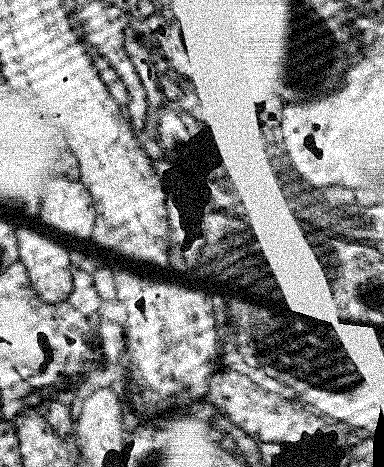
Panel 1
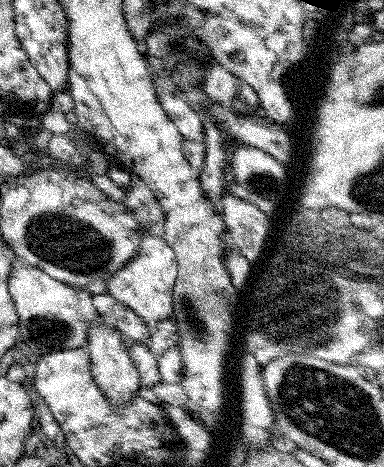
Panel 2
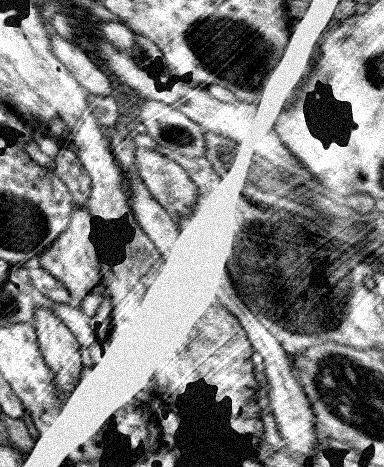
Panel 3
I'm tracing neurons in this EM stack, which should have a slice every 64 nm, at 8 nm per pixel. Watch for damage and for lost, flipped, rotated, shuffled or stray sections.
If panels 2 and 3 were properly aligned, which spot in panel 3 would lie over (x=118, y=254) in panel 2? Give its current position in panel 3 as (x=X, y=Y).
(x=49, y=226)

